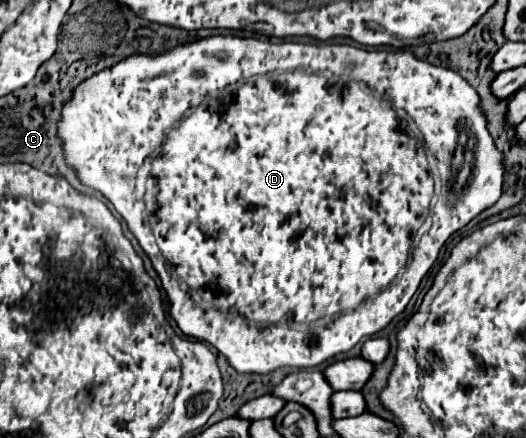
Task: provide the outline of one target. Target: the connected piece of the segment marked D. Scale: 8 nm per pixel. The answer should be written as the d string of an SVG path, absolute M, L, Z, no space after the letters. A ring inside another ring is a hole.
M212 35L156 55L130 55L116 67L84 79L62 105L58 121L66 165L74 169L80 183L100 191L114 205L152 265L153 260L159 262L160 251L174 265L176 281L168 281L164 291L170 303L168 313L178 329L216 347L234 371L258 375L278 367L306 369L322 365L349 351L361 339L382 331L406 309L448 235L500 199L506 171L504 153L498 151L488 133L480 95L452 69L420 61L410 49L372 51L372 47L366 47L365 51L365 45L354 45L356 41L350 37L320 41L310 35L290 35L271 40L270 46L258 37ZM332 57L334 69L336 57L342 69L352 63L352 77L348 77L350 71L342 71L346 75L332 73ZM228 85L236 85L236 93L220 91ZM372 89L390 93L396 109L414 120L421 139L438 159L442 191L434 207L434 225L420 243L412 243L412 239L434 197L426 147L412 129L402 129L400 120L405 118L396 115L392 103L374 95ZM156 149L158 155L150 161L152 169L146 181L146 193L152 193L156 205L148 221L154 238L146 238L145 202L134 193L134 179L142 161ZM352 227L368 227L368 239L366 231L352 231ZM194 237L202 237L202 243L196 243ZM178 283L184 283L188 291L198 293L204 301L212 301L218 313L206 313ZM272 327L298 329L288 331L288 335L272 335Z

